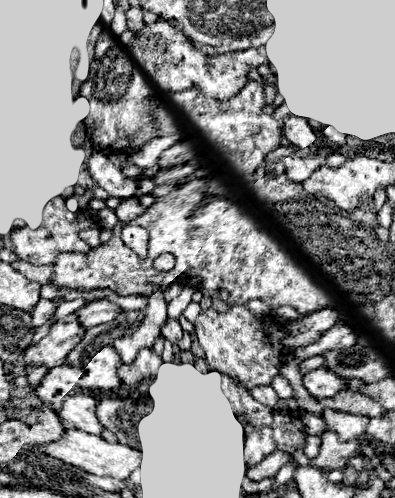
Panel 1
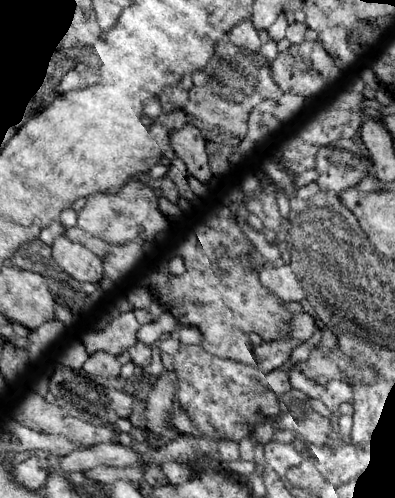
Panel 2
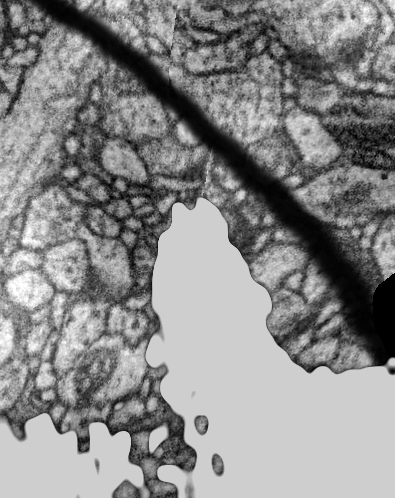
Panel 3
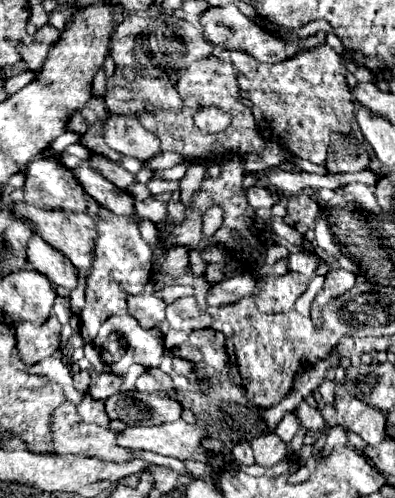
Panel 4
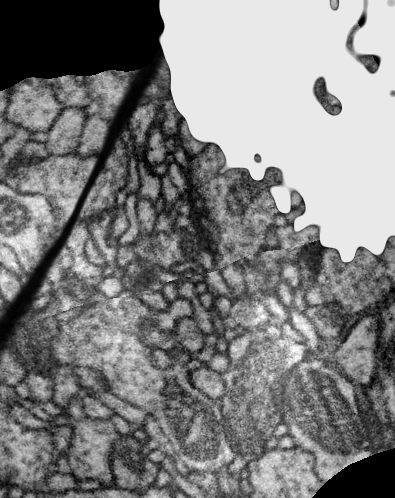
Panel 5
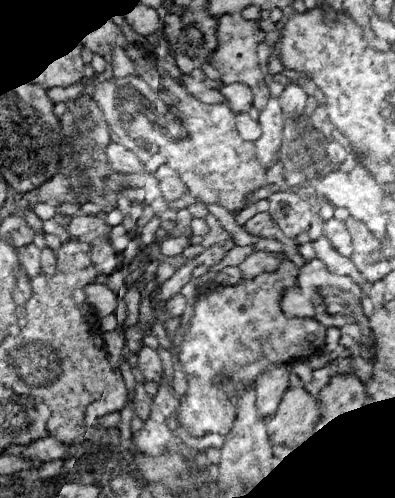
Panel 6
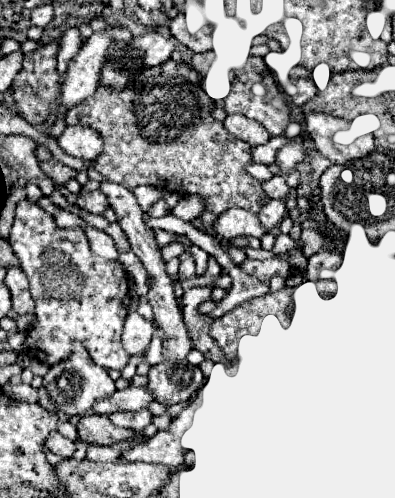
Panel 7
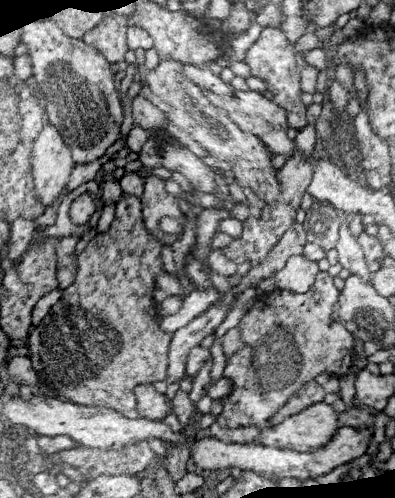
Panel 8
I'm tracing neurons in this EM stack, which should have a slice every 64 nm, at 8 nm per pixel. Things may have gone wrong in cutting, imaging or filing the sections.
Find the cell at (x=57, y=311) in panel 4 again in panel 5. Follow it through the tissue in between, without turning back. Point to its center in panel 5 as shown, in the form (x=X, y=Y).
(x=12, y=147)

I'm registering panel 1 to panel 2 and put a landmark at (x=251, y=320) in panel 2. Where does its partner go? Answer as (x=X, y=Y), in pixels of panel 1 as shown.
(x=288, y=291)

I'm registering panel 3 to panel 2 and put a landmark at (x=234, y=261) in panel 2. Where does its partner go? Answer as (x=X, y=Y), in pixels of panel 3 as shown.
(x=250, y=235)

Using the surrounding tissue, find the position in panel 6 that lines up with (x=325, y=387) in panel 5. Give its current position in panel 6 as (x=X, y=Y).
(x=11, y=157)

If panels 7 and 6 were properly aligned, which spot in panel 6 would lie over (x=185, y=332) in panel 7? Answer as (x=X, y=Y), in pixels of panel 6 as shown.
(x=240, y=222)

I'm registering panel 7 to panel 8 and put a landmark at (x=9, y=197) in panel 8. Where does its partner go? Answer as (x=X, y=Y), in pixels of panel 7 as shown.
(x=334, y=90)

